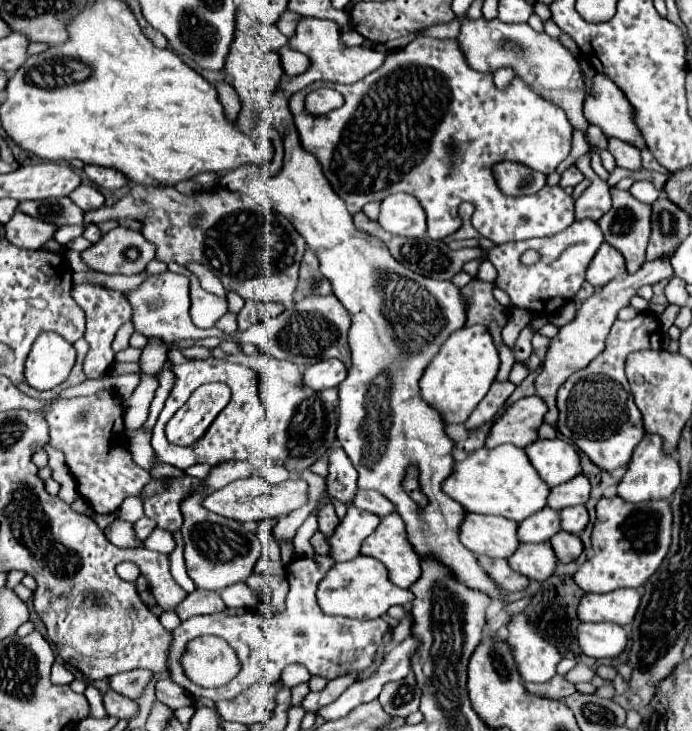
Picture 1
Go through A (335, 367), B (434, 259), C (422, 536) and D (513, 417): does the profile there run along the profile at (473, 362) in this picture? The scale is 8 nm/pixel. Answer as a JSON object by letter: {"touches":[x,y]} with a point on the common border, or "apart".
{"A":"apart","B":"apart","C":{"touches":[423,372]},"D":"apart"}

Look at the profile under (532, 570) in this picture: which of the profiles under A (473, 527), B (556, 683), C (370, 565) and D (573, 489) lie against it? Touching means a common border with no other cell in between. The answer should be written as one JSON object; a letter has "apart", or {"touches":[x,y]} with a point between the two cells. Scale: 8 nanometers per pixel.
{"A":{"touches":[514,551]},"B":"apart","C":"apart","D":"apart"}

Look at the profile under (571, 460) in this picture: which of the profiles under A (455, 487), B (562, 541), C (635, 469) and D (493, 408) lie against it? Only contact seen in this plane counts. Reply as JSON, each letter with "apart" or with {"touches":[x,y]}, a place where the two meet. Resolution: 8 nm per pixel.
{"A":{"touches":[535,469]},"B":"apart","C":"apart","D":"apart"}

